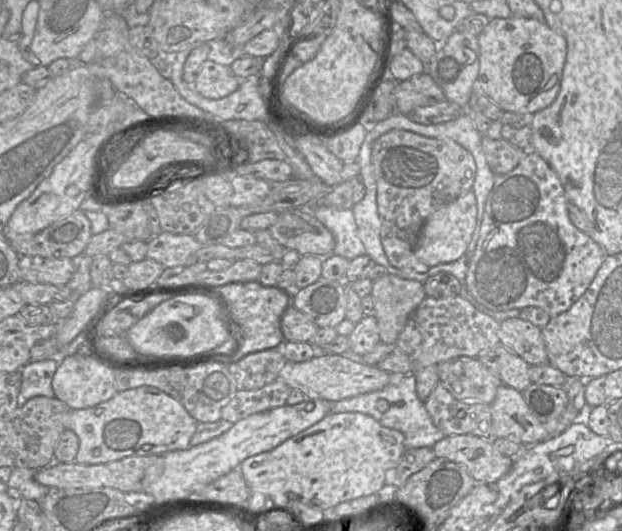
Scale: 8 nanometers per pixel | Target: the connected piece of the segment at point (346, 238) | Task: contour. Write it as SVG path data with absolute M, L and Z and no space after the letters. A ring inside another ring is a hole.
M312 205L311 213L333 235L335 247L333 254L352 260L366 254L358 237L357 226L351 209L339 209L325 205Z

